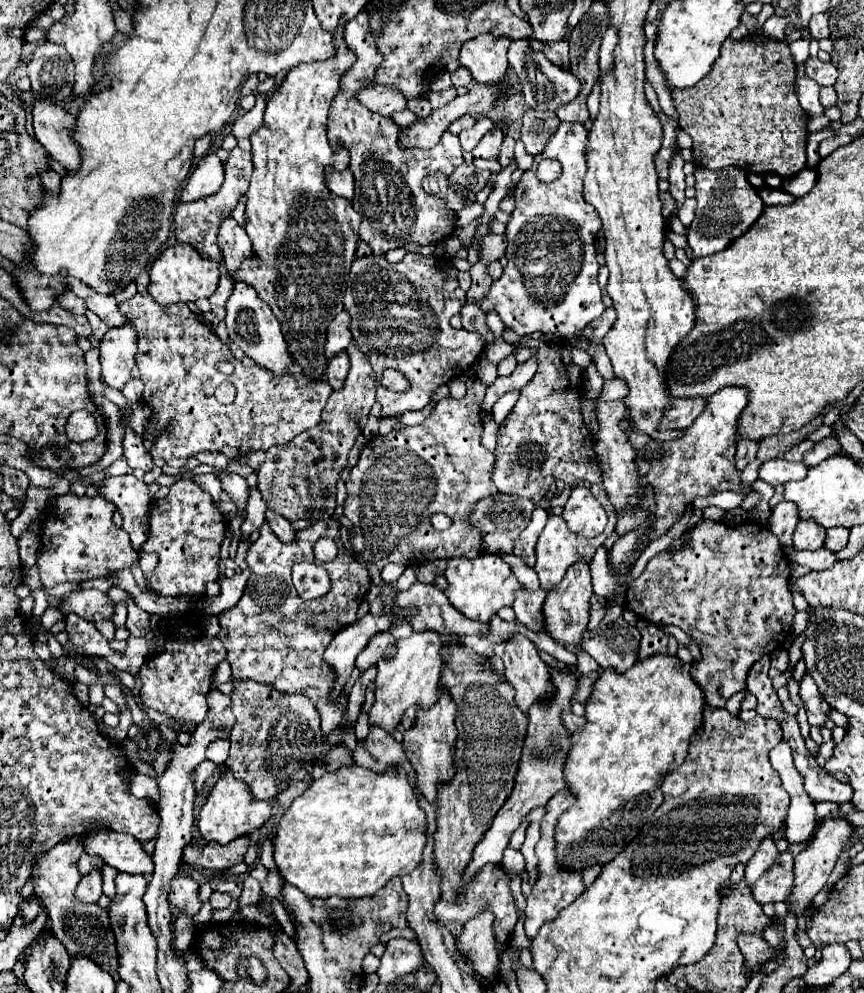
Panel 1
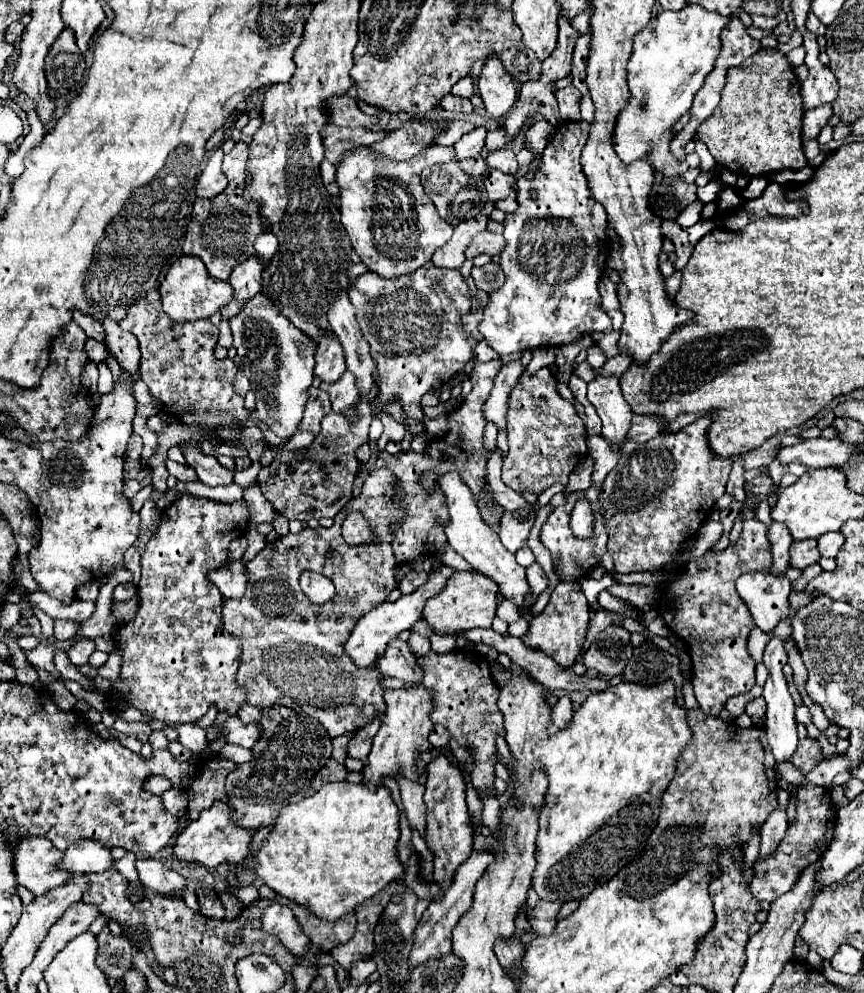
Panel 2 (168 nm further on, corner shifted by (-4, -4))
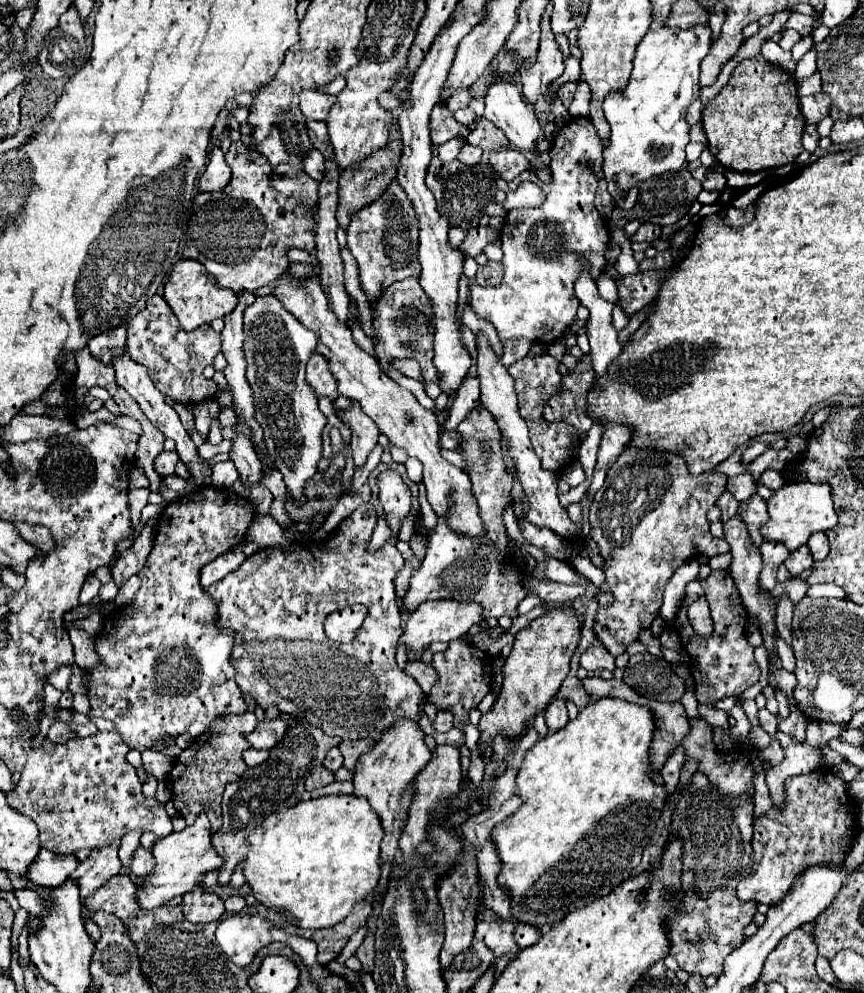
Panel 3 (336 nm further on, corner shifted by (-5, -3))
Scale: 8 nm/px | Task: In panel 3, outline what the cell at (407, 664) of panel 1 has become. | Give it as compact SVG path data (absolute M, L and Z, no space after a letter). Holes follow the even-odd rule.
M399 718L393 726L389 726L381 740L371 748L371 752L363 754L355 766L355 794L369 800L369 804L375 808L375 812L381 818L381 824L385 828L385 838L381 842L381 864L393 862L401 864L403 856L399 850L399 836L401 828L405 826L407 808L411 804L411 790L413 790L413 776L425 768L431 760L431 750L425 744L425 732L421 730L417 720L411 718Z

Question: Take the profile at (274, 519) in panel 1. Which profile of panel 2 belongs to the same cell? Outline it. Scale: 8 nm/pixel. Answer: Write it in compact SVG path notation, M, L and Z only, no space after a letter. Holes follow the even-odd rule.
M252 483L250 487L244 489L244 497L242 497L248 505L248 511L250 511L250 521L252 523L272 523L274 519L274 509L270 505L270 501L262 495L260 491L260 485L258 483Z

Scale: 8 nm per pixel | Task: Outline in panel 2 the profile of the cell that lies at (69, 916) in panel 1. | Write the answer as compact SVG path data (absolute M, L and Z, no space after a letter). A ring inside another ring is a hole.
M20 837L20 843L14 847L14 875L20 885L30 889L34 895L42 895L48 889L54 889L56 885L62 885L72 873L64 873L56 869L56 861L62 857L62 851L58 851L46 837Z

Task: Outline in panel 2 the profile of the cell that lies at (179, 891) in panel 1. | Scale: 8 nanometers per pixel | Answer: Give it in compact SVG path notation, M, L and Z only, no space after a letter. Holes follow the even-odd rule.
M160 859L136 861L136 871L138 871L142 885L152 891L174 893L174 891L182 891L186 887L186 879L180 873L172 871Z

